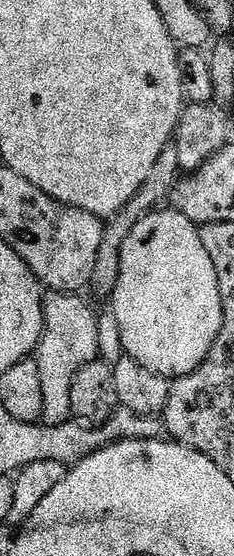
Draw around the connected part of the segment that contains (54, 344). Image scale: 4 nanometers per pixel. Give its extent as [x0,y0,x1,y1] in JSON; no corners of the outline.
[36,292,98,424]

